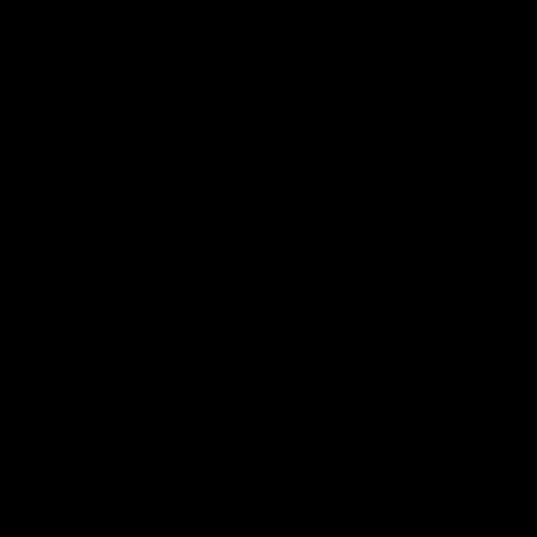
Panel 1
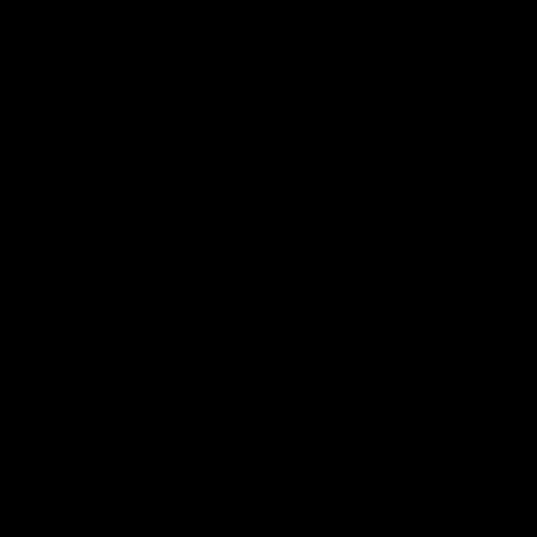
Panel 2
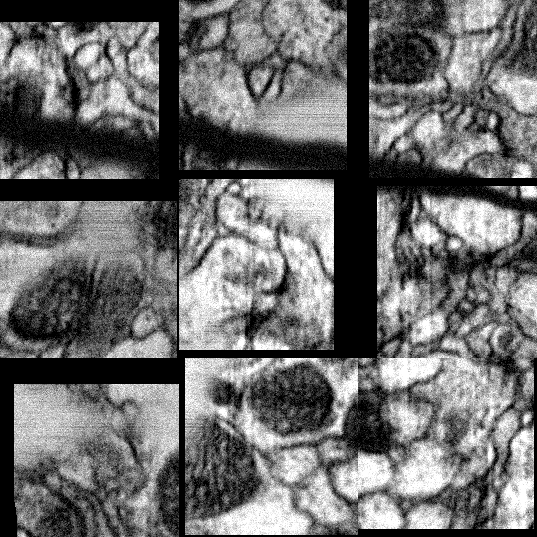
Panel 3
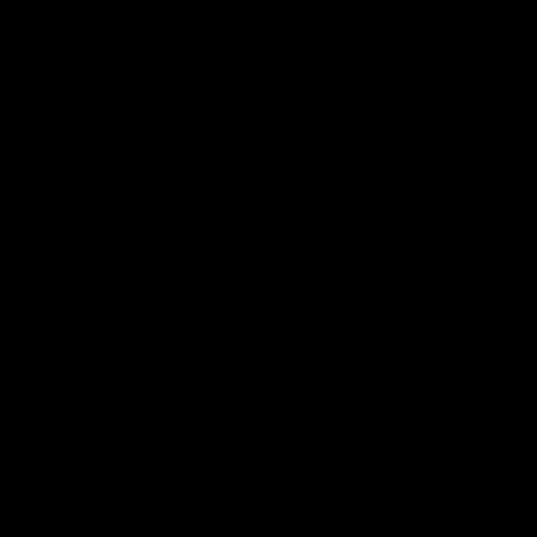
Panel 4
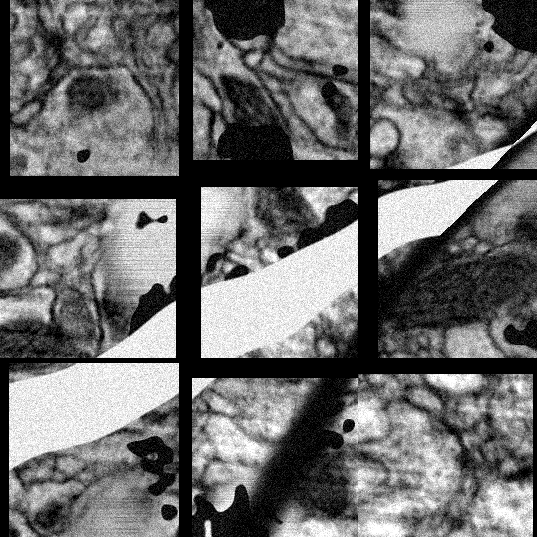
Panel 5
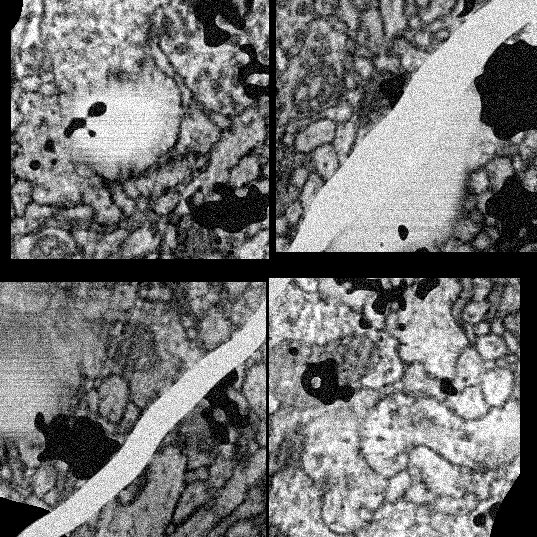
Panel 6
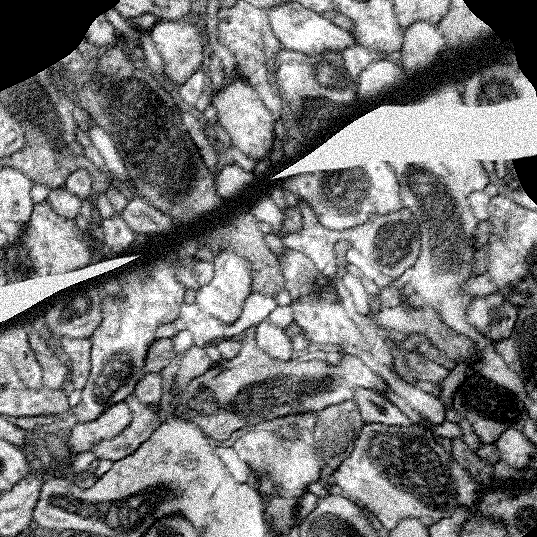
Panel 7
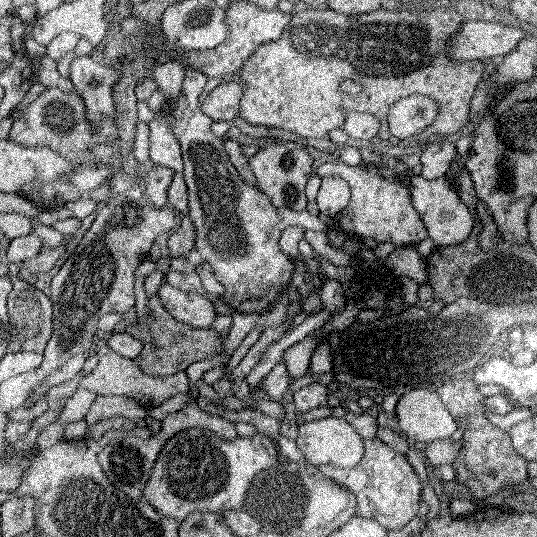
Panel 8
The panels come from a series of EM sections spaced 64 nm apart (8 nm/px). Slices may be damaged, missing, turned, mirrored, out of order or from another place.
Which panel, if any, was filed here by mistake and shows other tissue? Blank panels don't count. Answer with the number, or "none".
6

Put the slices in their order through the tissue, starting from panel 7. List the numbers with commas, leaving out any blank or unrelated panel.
7, 8, 5, 3

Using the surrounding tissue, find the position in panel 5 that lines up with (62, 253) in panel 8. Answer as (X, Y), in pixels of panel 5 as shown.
(101, 256)

